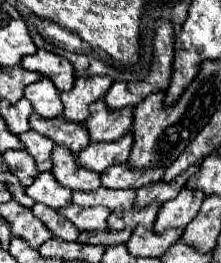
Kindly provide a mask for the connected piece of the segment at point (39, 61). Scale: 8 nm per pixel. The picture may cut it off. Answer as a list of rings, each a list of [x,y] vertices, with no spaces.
[[[38,49],[34,55],[22,59],[22,67],[28,71],[38,71],[54,81],[60,91],[70,91],[74,85],[74,67],[68,59],[50,53],[46,49]]]

